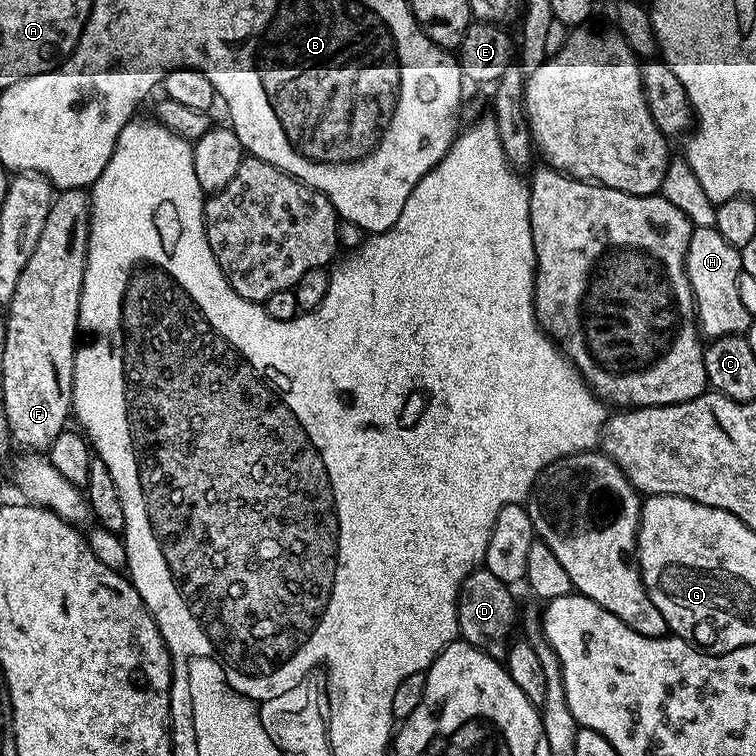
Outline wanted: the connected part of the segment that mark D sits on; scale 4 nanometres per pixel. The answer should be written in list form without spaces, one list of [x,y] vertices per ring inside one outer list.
[[[483,566],[475,568],[462,582],[456,613],[460,627],[459,639],[466,644],[481,648],[487,656],[493,656],[498,661],[503,661],[508,655],[508,645],[513,639],[512,627],[518,624],[518,608],[516,600],[512,597],[513,589],[503,584],[490,570]]]

